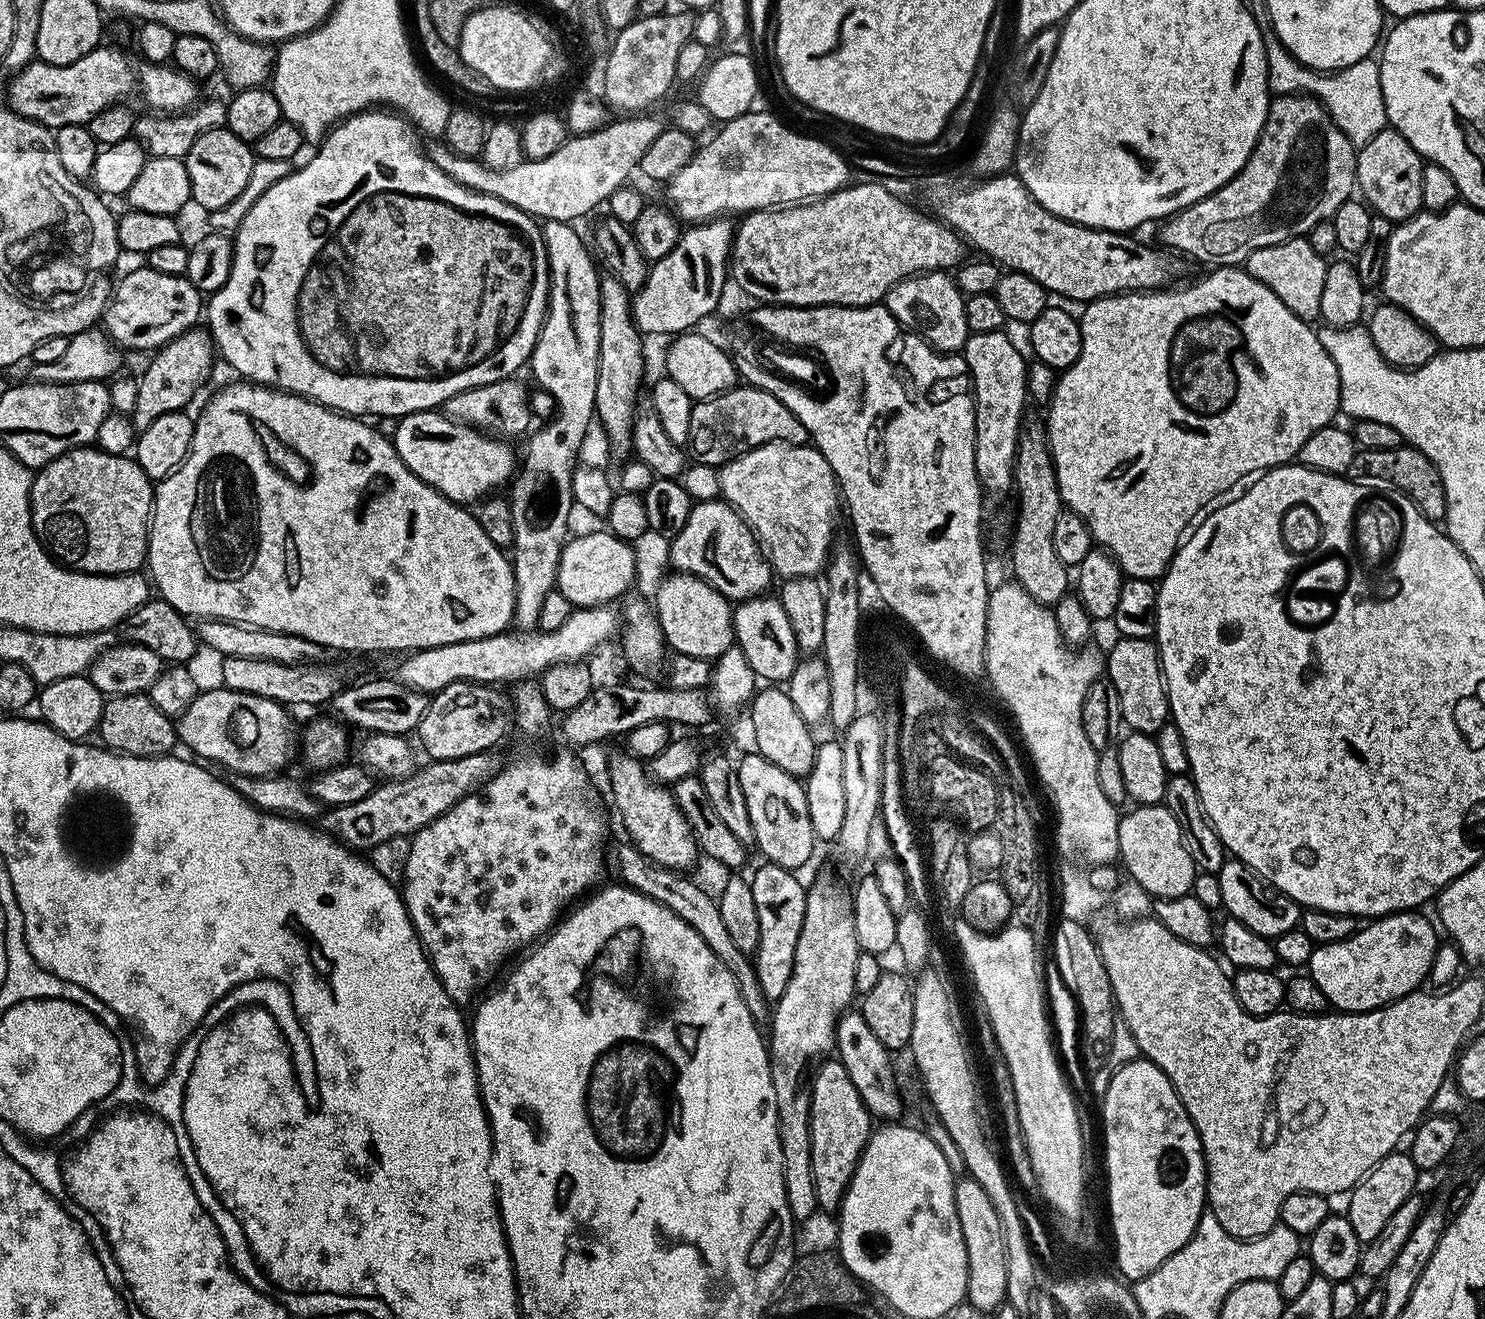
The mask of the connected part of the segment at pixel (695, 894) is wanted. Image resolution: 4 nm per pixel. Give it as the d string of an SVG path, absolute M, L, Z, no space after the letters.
M623 842L618 845L610 858L614 860L614 866L623 879L621 880L627 887L635 889L636 892L659 902L674 911L683 921L697 930L702 936L702 940L714 951L715 956L722 966L726 967L734 978L738 986L739 996L746 1003L750 1016L754 1018L759 1027L766 1028L771 1025L773 1014L772 1004L765 995L762 994L762 988L758 986L758 978L753 961L744 953L738 950L738 946L731 941L730 934L727 933L726 926L723 925L722 914L717 899L712 897L696 883L688 878L684 878L683 873L674 871L671 868L663 868L660 865L648 861L636 847L630 842Z

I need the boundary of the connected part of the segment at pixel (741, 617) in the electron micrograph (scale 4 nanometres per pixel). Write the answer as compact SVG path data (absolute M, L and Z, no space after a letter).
M770 597L741 601L733 609L733 635L742 654L746 654L746 662L750 662L750 670L754 670L757 678L780 686L794 674L799 647L781 602L777 597Z

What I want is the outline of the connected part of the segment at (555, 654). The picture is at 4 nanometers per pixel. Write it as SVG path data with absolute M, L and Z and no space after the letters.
M611 607L582 608L571 613L569 619L554 634L528 634L525 640L501 634L487 636L485 640L467 640L461 644L447 644L426 648L405 655L395 679L405 688L423 694L441 692L447 684L477 680L480 684L496 684L499 680L520 682L540 674L550 662L561 658L584 658L600 644L613 639L616 632L616 616Z

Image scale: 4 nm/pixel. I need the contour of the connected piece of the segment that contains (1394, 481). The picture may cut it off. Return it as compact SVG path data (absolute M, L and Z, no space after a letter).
M1411 446L1396 449L1370 449L1357 451L1354 462L1350 462L1347 479L1358 486L1374 486L1374 490L1394 490L1400 492L1427 520L1440 522L1447 514L1446 490L1443 489L1442 476L1438 466L1426 458L1424 452Z

